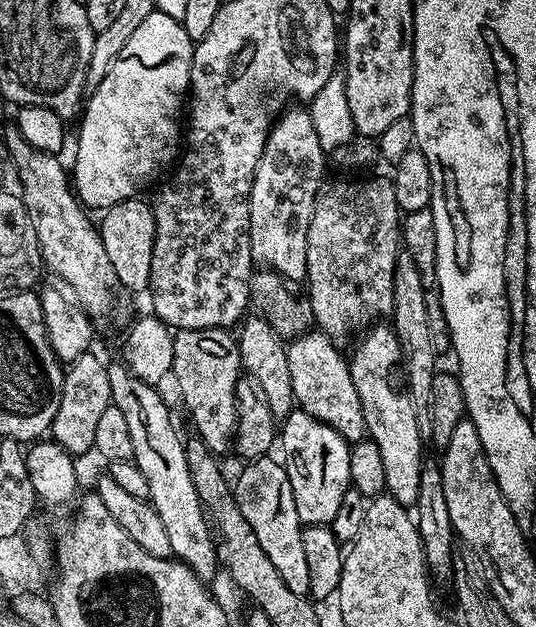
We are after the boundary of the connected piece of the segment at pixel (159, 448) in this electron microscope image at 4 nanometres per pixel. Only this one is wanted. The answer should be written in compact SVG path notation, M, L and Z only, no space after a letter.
M124 364L110 365L108 371L112 405L123 412L131 431L131 460L147 480L147 501L155 508L155 512L159 512L159 520L163 520L163 525L167 528L173 558L189 566L191 572L202 582L212 583L212 578L219 574L217 543L207 512L201 505L199 494L195 492L195 484L191 484L182 435L177 435L173 418L156 385L144 382Z

